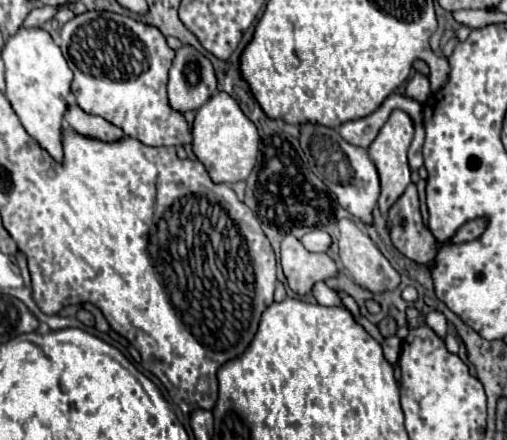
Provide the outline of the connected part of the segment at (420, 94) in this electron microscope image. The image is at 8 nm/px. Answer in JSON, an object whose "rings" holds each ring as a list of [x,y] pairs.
{"rings":[[[417,71],[417,73],[409,79],[405,95],[407,95],[407,97],[413,97],[413,99],[417,99],[417,101],[421,101],[421,103],[423,103],[423,101],[431,95],[427,75],[423,75],[423,73],[419,73],[419,71]]]}

